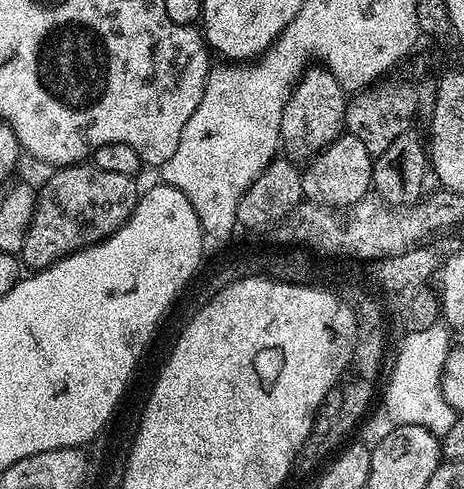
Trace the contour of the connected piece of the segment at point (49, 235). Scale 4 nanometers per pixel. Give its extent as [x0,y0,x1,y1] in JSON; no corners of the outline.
[22,163,138,270]

